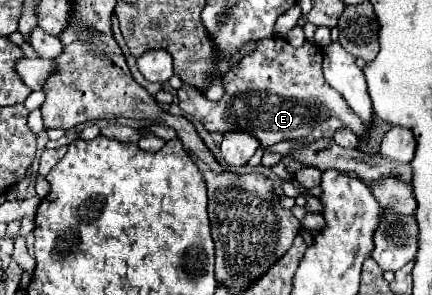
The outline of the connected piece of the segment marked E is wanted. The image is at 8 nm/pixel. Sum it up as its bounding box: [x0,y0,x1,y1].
[177,37,365,147]

